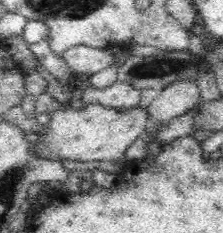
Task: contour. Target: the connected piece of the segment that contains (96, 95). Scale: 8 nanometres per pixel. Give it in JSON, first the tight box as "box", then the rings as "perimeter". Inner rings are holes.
{"box":[76,81,141,112],"perimeter":[[[116,81],[106,89],[88,86],[76,94],[76,100],[82,105],[97,103],[126,112],[126,110],[132,110],[134,106],[141,105],[141,91],[132,87],[128,82]]]}

